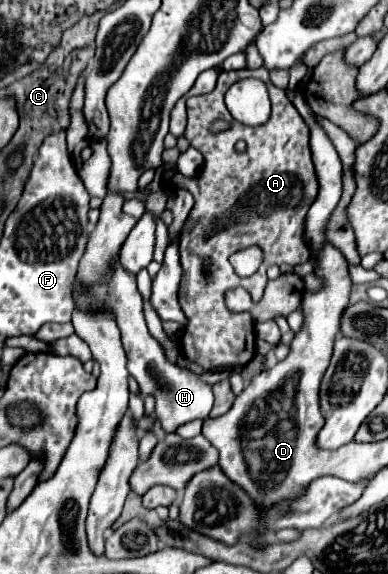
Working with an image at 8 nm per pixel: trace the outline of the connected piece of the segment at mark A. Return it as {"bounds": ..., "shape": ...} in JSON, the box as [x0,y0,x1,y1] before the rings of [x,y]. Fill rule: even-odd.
{"bounds":[166,68,318,370],"shape":[[[258,68],[258,70],[232,70],[232,72],[222,72],[218,78],[218,84],[214,88],[214,92],[210,94],[202,94],[202,96],[194,96],[188,100],[188,128],[184,134],[190,142],[190,146],[194,146],[196,150],[202,152],[204,156],[204,164],[202,170],[194,176],[194,178],[186,178],[180,172],[176,172],[166,186],[170,190],[178,190],[184,188],[194,196],[194,208],[186,220],[186,224],[182,226],[180,232],[180,264],[182,264],[182,282],[180,282],[180,290],[178,290],[178,298],[180,298],[180,306],[182,312],[188,318],[188,326],[182,332],[182,350],[184,356],[196,364],[200,364],[204,370],[216,370],[216,368],[226,368],[226,366],[246,366],[254,354],[256,354],[256,334],[254,334],[254,326],[252,326],[252,314],[250,312],[230,312],[224,306],[224,292],[236,286],[242,286],[250,292],[254,302],[260,302],[262,292],[266,288],[266,268],[272,264],[304,264],[308,260],[308,244],[304,240],[304,228],[306,228],[306,214],[310,204],[316,200],[316,192],[318,192],[318,182],[316,182],[316,174],[314,174],[314,164],[312,164],[312,156],[310,156],[310,146],[308,146],[308,126],[306,122],[300,118],[300,114],[296,112],[296,108],[292,106],[292,102],[288,100],[288,96],[284,94],[284,90],[276,88],[274,84],[270,84],[268,78],[268,70],[266,68]],[[242,78],[258,78],[266,84],[268,94],[270,94],[270,102],[272,102],[272,114],[268,118],[266,124],[260,126],[246,126],[240,124],[238,120],[232,118],[232,114],[228,112],[228,108],[224,106],[224,94],[226,90],[242,80]],[[212,120],[228,120],[232,124],[230,130],[226,132],[218,132],[218,134],[210,134],[208,126],[212,124]],[[244,140],[246,142],[246,150],[244,152],[236,152],[236,142]],[[250,246],[258,246],[264,252],[264,260],[260,264],[260,268],[248,276],[248,278],[240,278],[232,266],[228,266],[228,258],[244,248]],[[204,258],[208,258],[212,262],[208,274],[204,272]]]}

